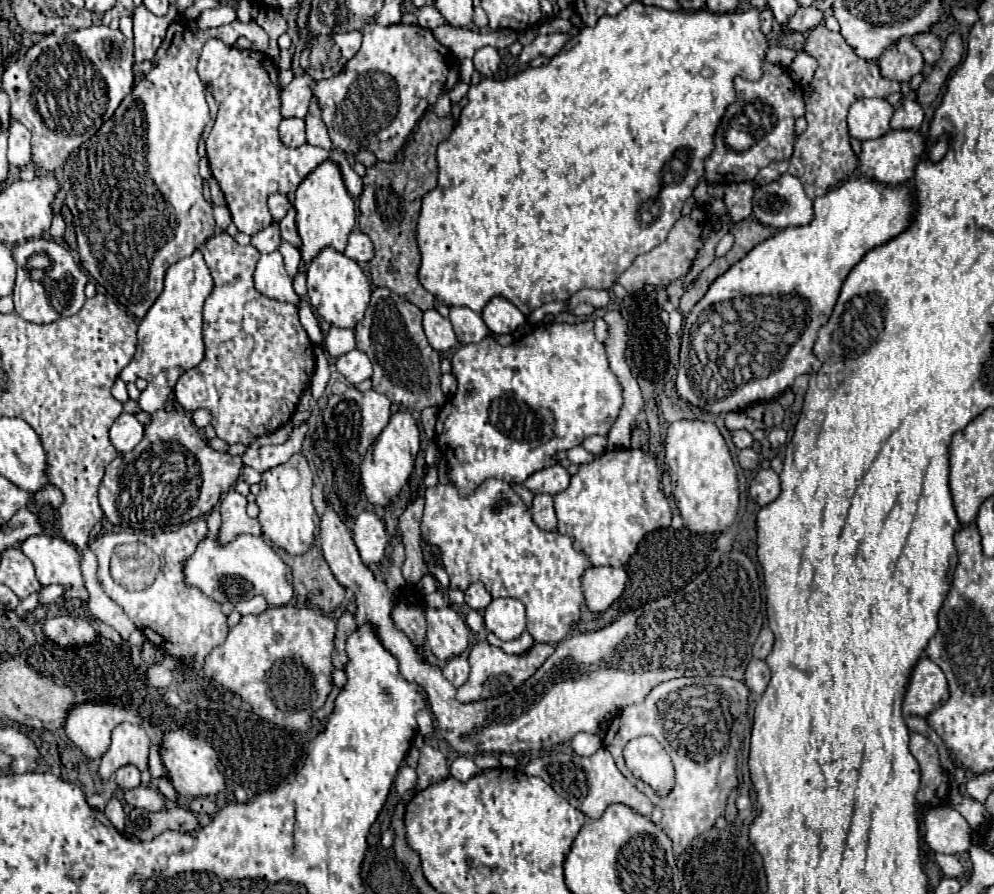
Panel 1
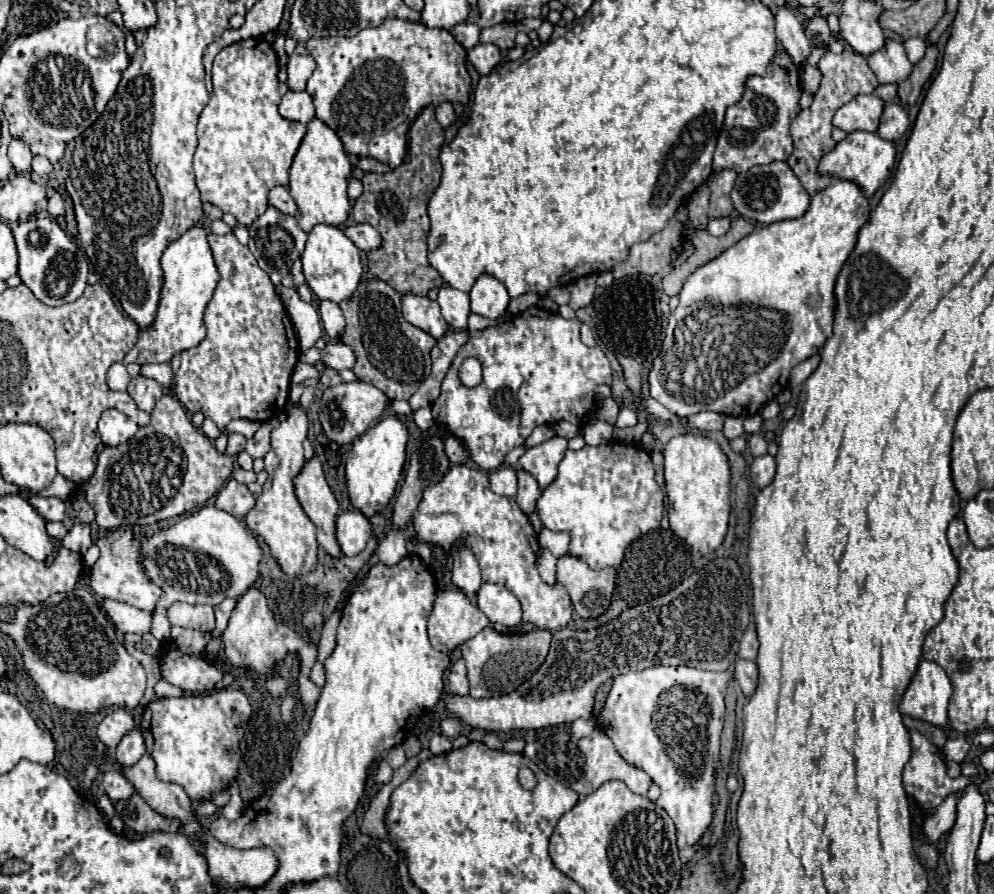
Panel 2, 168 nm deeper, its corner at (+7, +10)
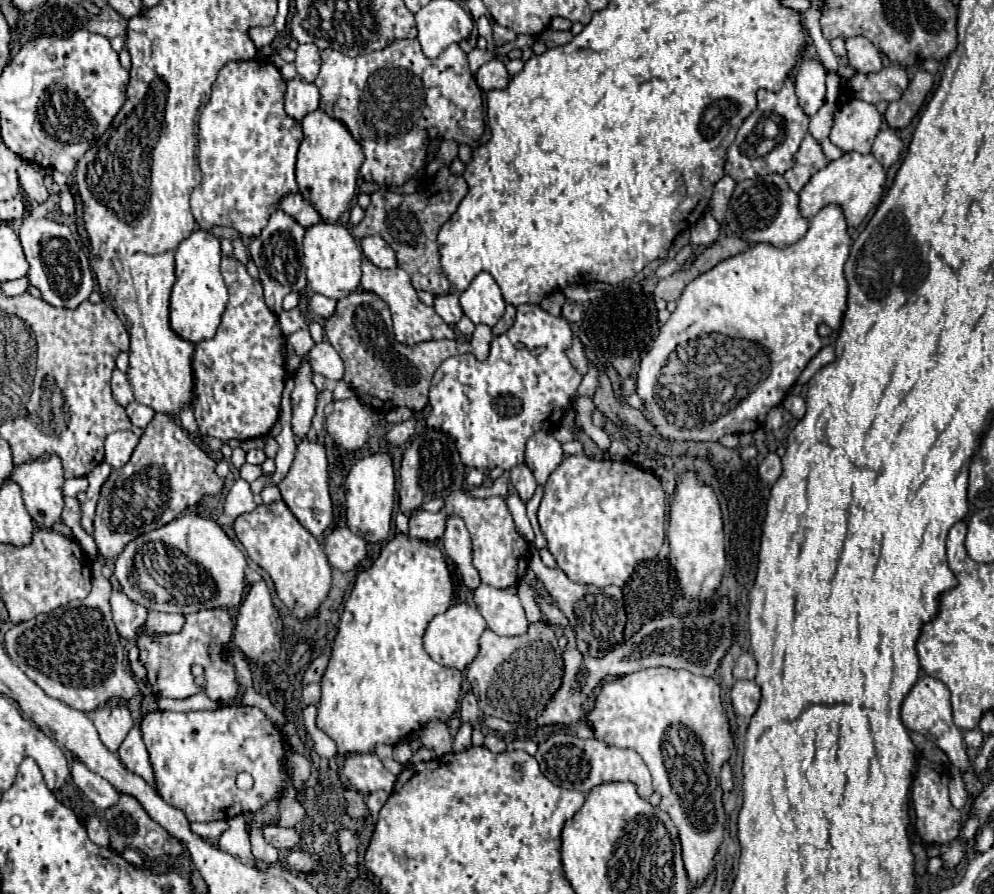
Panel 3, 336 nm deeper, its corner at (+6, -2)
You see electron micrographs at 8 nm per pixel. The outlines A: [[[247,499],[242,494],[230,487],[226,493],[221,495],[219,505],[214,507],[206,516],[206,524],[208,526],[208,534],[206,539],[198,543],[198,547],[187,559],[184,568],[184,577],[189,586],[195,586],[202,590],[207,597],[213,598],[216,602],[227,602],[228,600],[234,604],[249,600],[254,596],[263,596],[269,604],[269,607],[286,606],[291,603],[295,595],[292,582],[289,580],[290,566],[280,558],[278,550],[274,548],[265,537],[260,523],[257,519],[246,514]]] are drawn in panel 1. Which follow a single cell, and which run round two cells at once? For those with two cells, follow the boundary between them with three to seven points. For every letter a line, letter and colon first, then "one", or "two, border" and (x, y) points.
A: two, border (218, 506), (220, 525), (216, 539), (221, 545), (226, 545), (241, 533), (262, 535)

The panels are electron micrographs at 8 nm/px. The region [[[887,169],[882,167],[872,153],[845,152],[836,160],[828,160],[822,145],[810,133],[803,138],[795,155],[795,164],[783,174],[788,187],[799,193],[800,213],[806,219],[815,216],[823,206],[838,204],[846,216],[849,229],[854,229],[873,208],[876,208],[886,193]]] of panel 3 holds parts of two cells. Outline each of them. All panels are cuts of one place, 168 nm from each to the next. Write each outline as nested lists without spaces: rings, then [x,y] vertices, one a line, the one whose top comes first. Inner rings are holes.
[[[808,133],[800,143],[800,149],[795,155],[794,167],[789,168],[783,174],[783,178],[793,192],[799,193],[809,182],[811,176],[825,168],[830,161],[826,158],[820,142]]]
[[[845,152],[840,158],[830,161],[825,168],[814,173],[799,192],[800,213],[806,219],[815,216],[823,206],[838,204],[846,216],[849,229],[854,229],[873,208],[876,208],[886,193],[887,169],[882,167],[872,153]]]

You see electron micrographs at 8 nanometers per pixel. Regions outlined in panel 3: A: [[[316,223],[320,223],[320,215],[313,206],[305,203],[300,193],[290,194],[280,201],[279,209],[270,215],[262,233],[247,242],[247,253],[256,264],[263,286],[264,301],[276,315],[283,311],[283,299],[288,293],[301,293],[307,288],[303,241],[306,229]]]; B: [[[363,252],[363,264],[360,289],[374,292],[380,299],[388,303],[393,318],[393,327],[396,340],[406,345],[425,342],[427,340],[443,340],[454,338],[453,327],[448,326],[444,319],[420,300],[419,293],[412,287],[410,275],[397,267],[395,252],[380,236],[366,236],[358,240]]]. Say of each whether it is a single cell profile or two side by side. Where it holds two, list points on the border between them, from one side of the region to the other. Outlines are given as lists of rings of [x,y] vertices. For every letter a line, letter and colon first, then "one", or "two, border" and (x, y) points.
A: two, border (278, 209), (287, 213), (305, 229)
B: two, border (364, 258), (378, 267), (397, 267)

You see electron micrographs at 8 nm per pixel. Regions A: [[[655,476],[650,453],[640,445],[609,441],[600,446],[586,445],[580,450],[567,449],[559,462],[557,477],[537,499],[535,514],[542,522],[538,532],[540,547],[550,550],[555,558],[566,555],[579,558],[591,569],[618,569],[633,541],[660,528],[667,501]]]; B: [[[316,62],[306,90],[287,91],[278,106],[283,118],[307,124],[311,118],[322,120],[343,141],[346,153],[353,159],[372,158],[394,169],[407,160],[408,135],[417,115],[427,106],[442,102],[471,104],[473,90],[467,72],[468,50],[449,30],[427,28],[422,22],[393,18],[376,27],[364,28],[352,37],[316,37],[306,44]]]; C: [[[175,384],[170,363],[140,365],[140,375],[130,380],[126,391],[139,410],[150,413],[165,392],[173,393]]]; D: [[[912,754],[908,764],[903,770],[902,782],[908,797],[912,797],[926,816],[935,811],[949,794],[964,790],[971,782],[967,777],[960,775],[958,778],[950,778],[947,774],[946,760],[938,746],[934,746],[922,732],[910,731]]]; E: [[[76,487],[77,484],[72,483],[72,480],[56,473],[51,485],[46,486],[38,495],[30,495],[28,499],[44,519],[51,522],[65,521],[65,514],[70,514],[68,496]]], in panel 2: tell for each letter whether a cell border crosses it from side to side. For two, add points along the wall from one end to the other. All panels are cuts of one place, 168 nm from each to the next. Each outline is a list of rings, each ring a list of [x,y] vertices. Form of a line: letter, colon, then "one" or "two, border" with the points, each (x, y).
A: two, border (542, 527), (567, 533), (570, 537), (568, 554)
B: two, border (306, 90), (312, 101), (316, 116)
C: two, border (140, 375), (151, 377), (165, 391)
D: one
E: two, border (38, 495), (54, 495), (67, 500)

